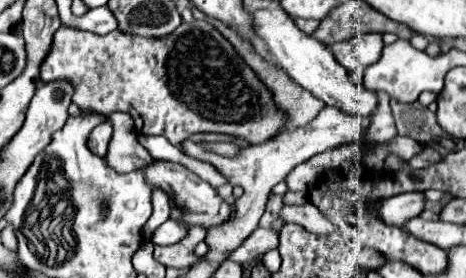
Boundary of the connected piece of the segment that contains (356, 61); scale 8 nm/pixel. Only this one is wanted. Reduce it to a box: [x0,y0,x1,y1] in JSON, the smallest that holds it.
[331,34,383,72]

